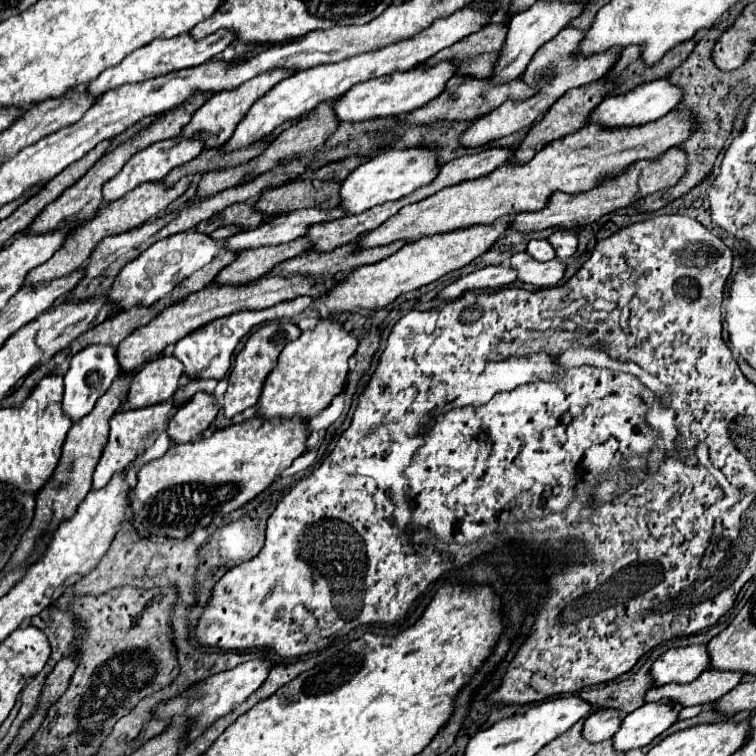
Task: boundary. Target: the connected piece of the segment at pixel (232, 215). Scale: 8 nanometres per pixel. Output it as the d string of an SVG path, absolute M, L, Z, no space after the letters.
M235 203L235 205L227 207L225 211L217 213L215 217L201 221L195 229L209 235L215 229L225 227L225 225L239 225L243 229L253 229L253 227L259 227L261 221L263 221L263 215L261 215L261 211L255 209L253 203Z

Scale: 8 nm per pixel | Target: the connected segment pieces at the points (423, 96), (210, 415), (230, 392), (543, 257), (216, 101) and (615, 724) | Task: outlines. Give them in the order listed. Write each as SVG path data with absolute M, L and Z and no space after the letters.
M441 61L439 65L417 65L409 71L395 71L387 77L377 77L365 83L355 85L345 93L343 97L337 99L335 103L335 113L339 121L365 121L365 119L375 119L375 117L389 117L389 115L403 115L411 113L425 103L429 103L433 97L439 97L445 89L445 83L457 75L457 61Z
M199 391L169 419L167 435L177 443L187 443L205 431L219 411L219 403L211 393Z
M269 321L265 325L261 325L245 343L245 347L241 349L241 353L235 359L235 365L229 373L229 387L223 399L223 409L225 409L225 417L235 417L237 413L243 413L247 407L253 407L259 401L259 395L263 391L263 383L267 379L267 375L273 371L273 367L277 365L277 357L283 351L283 347L297 339L301 335L301 329L291 323L291 321Z
M531 239L527 245L527 253L537 261L551 261L555 257L555 249L547 239Z
M271 69L269 73L261 73L261 77L253 77L249 81L245 81L245 85L239 85L237 89L231 91L219 91L215 93L191 119L191 123L181 131L181 137L201 137L205 141L205 147L217 147L223 145L225 141L231 139L231 135L235 133L239 121L247 115L247 111L251 109L251 105L261 99L269 89L273 89L279 81L283 81L285 77L289 77L291 71L289 69Z
M617 709L597 711L597 713L593 713L593 715L585 721L583 737L585 737L587 741L593 741L593 743L611 739L611 737L619 731L621 721L623 721L623 715L621 715L621 711L617 711Z

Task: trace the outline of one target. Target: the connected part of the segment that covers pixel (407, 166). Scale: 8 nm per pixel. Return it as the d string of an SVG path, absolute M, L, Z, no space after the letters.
M409 147L409 149L389 149L375 155L373 159L359 165L341 187L341 207L349 209L349 215L359 215L375 205L397 201L411 191L429 185L439 173L439 155L427 147Z

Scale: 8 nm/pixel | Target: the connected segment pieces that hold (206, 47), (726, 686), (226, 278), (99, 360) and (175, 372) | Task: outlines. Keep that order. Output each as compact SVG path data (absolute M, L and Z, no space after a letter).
M221 29L205 39L193 39L189 35L181 35L181 37L175 37L175 39L157 39L157 41L151 41L149 45L133 51L129 57L125 57L121 61L121 65L115 65L113 69L107 69L105 73L101 73L101 77L97 77L95 81L89 83L89 93L91 95L103 95L105 91L109 89L117 89L125 83L139 83L139 81L147 81L147 79L153 79L153 77L161 77L161 75L167 75L171 71L181 71L181 69L187 69L187 67L195 67L195 65L201 65L205 61L209 61L211 57L219 55L221 51L225 51L225 47L229 47L231 43L235 41L235 33L229 31L229 29Z
M707 669L691 683L669 683L653 687L647 693L647 701L677 701L681 705L707 705L721 699L743 681L743 673Z
M299 237L297 241L289 241L283 245L267 245L257 249L245 249L237 255L237 259L225 267L217 277L215 283L233 283L243 285L255 281L267 273L271 273L279 263L293 259L311 249L309 237Z
M97 343L97 345L87 345L79 353L75 353L73 359L71 359L71 365L67 369L67 373L63 376L63 409L65 409L65 413L73 421L85 417L95 407L95 401L109 389L109 385L113 383L113 379L117 375L119 375L119 365L117 365L115 347L111 347L111 345L99 345Z
M163 353L157 359L147 361L133 373L127 405L141 409L145 405L157 405L175 395L183 375L183 365L171 353Z

